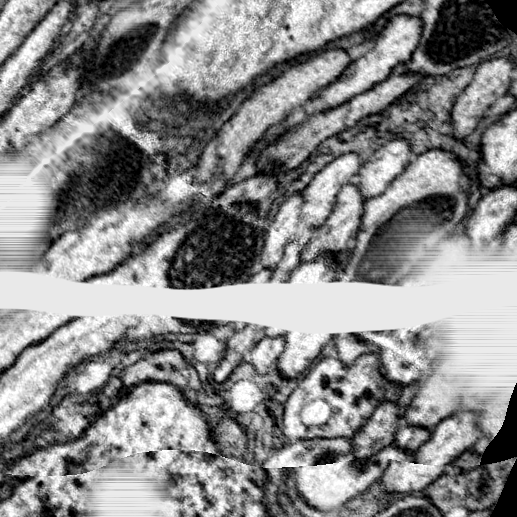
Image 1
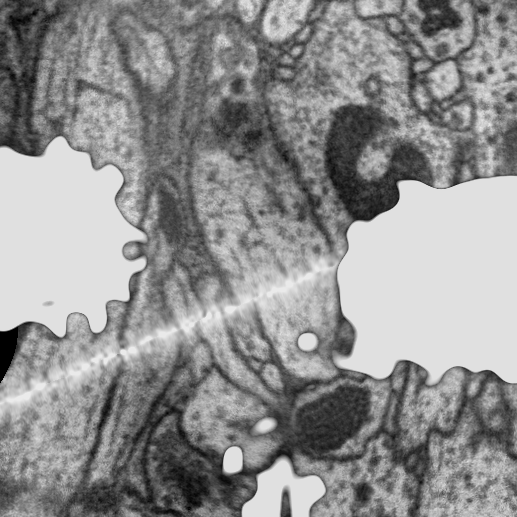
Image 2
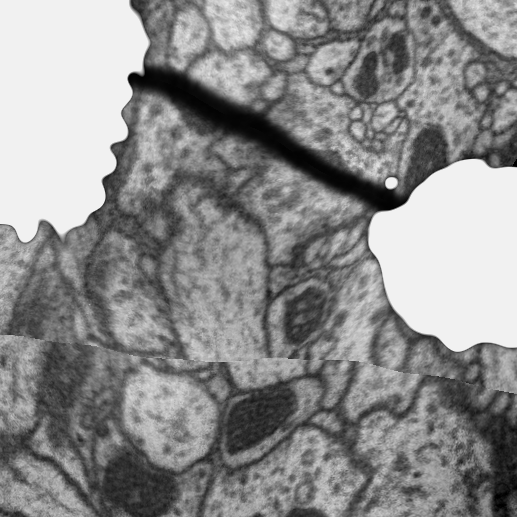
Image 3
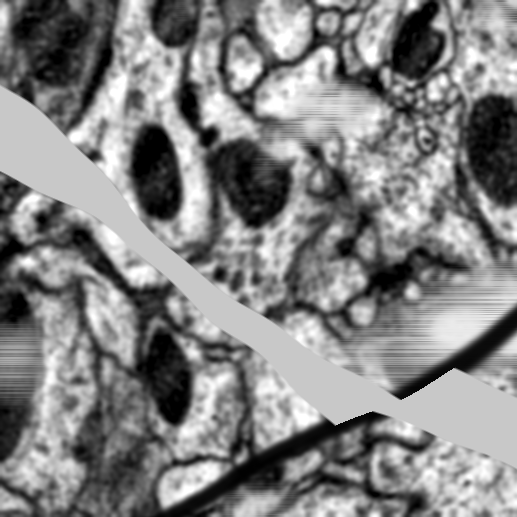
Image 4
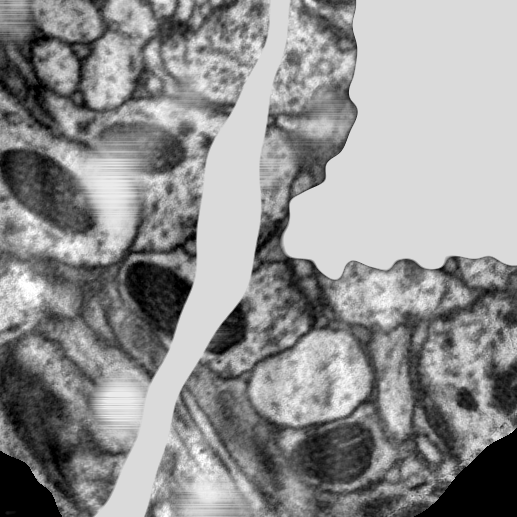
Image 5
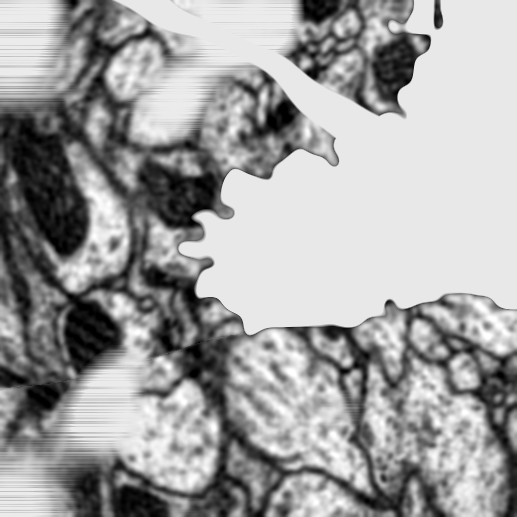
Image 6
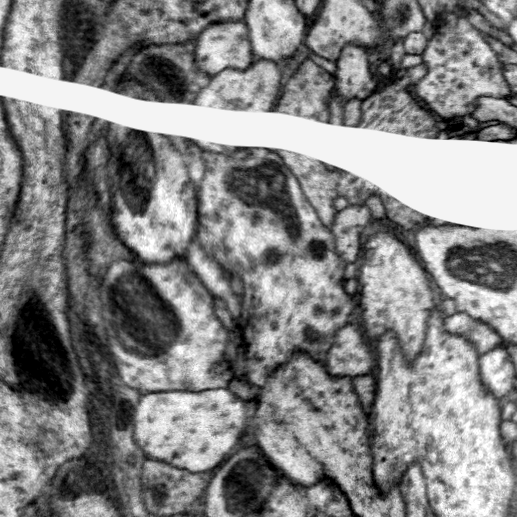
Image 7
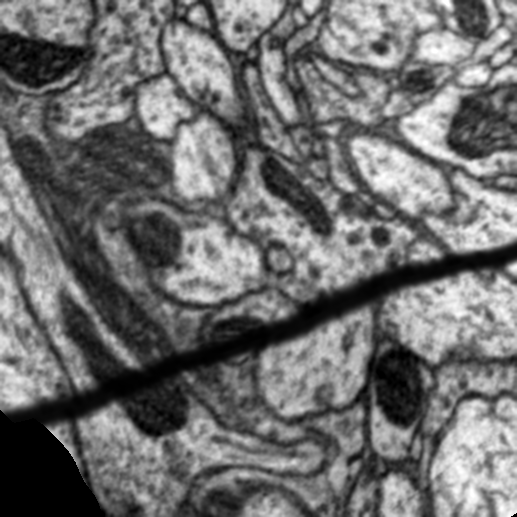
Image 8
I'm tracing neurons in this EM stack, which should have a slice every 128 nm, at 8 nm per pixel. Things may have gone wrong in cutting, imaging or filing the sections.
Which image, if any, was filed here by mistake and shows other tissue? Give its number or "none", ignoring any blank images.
1

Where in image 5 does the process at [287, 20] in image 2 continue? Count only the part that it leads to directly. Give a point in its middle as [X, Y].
[112, 72]

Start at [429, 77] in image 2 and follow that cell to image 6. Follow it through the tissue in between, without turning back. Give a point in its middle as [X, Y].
[349, 25]

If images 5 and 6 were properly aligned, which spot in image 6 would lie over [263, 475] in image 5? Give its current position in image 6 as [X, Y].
[75, 481]

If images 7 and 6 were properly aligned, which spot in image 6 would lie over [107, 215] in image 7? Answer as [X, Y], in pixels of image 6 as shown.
[43, 272]

